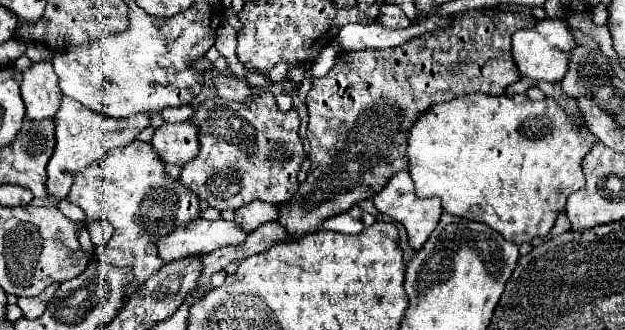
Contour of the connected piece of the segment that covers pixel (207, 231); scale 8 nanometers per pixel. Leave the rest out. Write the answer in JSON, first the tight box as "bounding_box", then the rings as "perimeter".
{"bounding_box":[158,220,248,260],"perimeter":[[[196,220],[190,224],[178,226],[170,236],[158,242],[160,258],[176,260],[186,256],[200,256],[200,252],[208,254],[224,246],[236,246],[246,240],[248,232],[240,228],[240,224],[232,220]]]}

